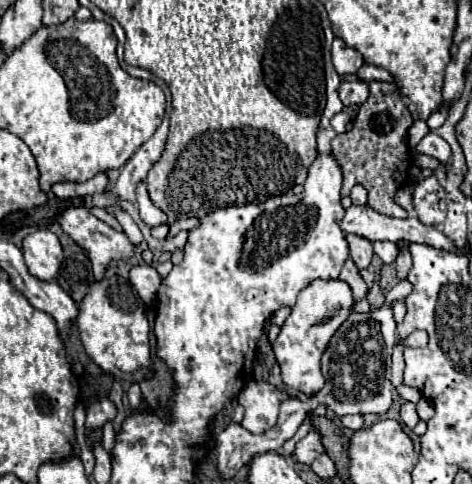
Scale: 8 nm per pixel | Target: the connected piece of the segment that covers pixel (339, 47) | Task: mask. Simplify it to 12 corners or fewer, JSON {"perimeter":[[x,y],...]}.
{"perimeter":[[334,39],[332,61],[340,77],[364,65],[362,55]]}

